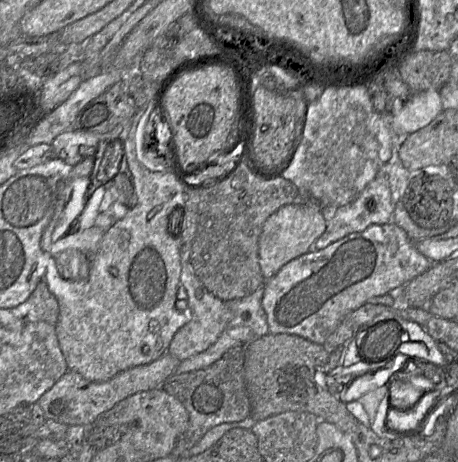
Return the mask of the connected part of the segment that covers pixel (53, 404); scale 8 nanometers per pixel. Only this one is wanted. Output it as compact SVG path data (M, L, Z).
M165 353L148 364L131 367L103 382L88 381L79 373L68 370L39 398L37 403L43 410L46 420L53 420L68 426L90 426L98 416L123 399L138 392L161 388L162 383L175 374L180 362L169 353Z

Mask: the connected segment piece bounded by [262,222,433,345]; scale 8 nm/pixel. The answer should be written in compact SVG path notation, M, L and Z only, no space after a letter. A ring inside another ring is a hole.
M393 222L386 224L370 225L362 232L351 233L342 239L333 242L326 248L318 251L309 251L292 261L285 264L271 279L265 281L265 292L262 299L262 307L267 317L267 324L271 334L293 334L301 336L311 342L323 345L326 339L337 328L340 322L352 311L356 310L372 297L388 294L389 292L396 293L402 286L414 279L415 277L423 274L431 268L433 262L425 255L420 253L408 234L398 225Z

